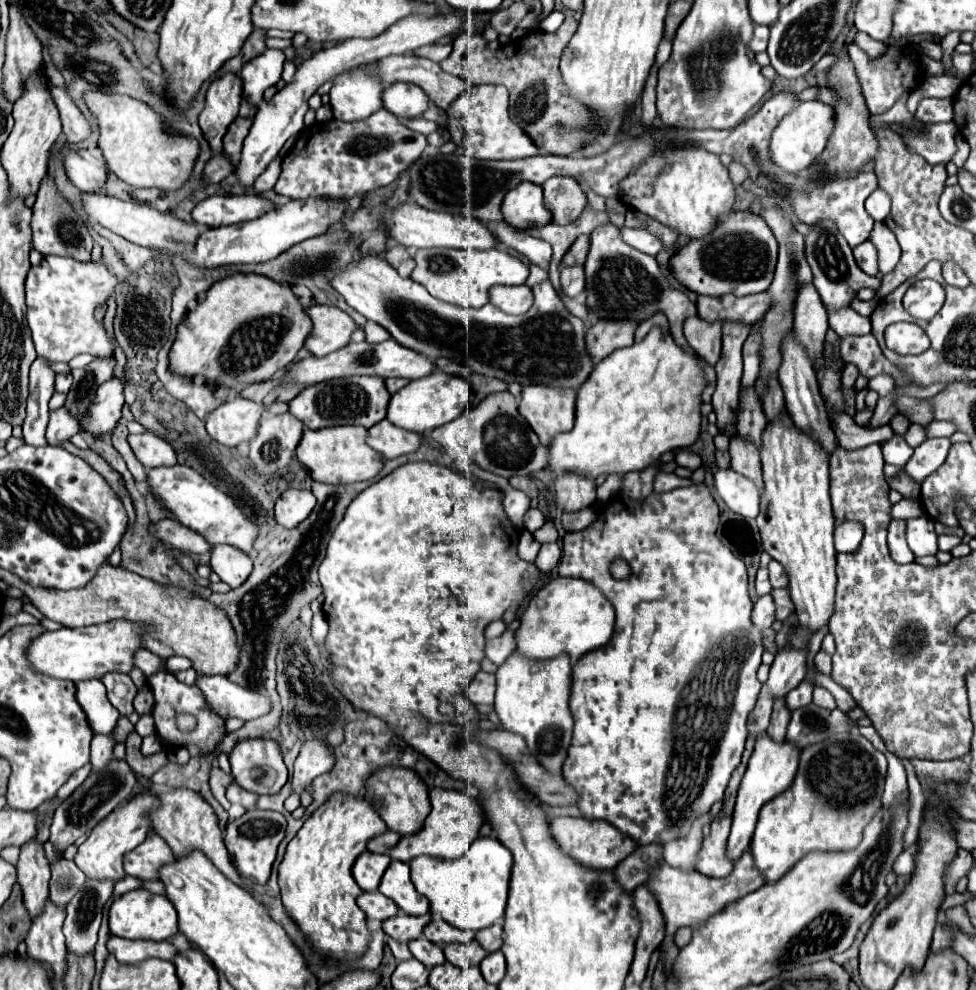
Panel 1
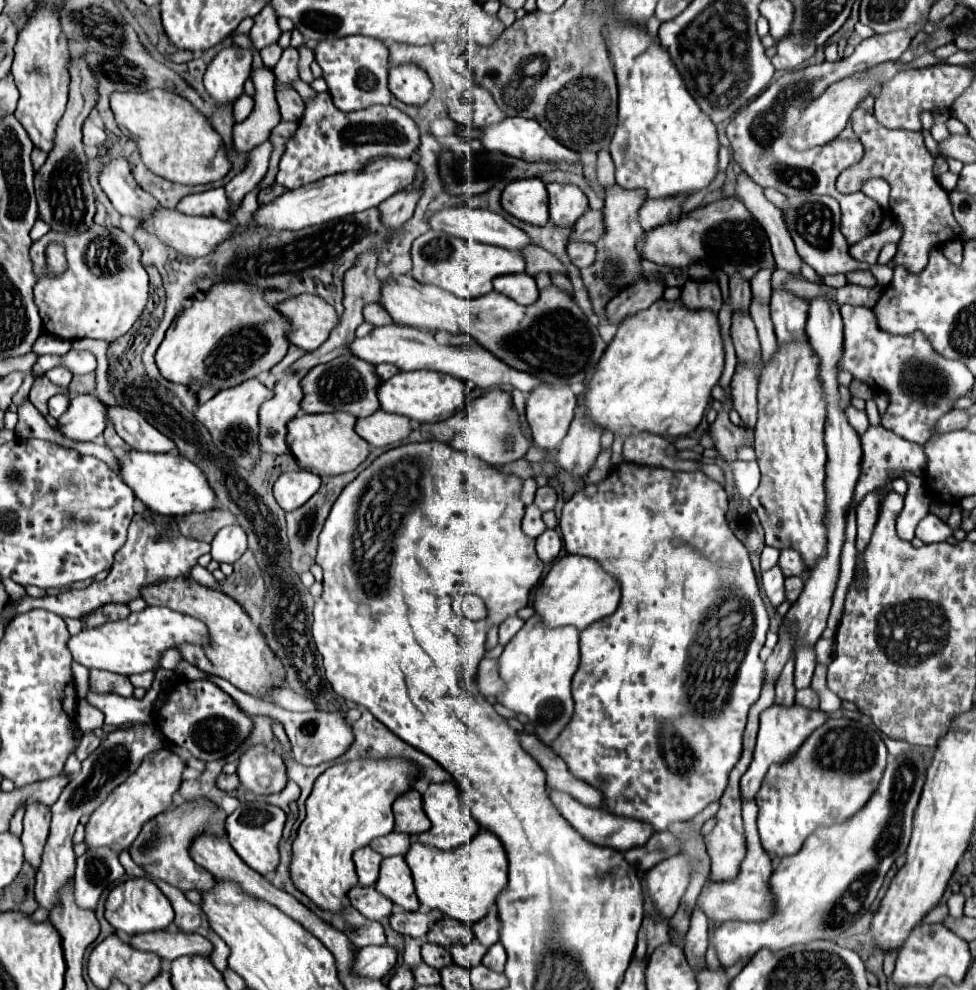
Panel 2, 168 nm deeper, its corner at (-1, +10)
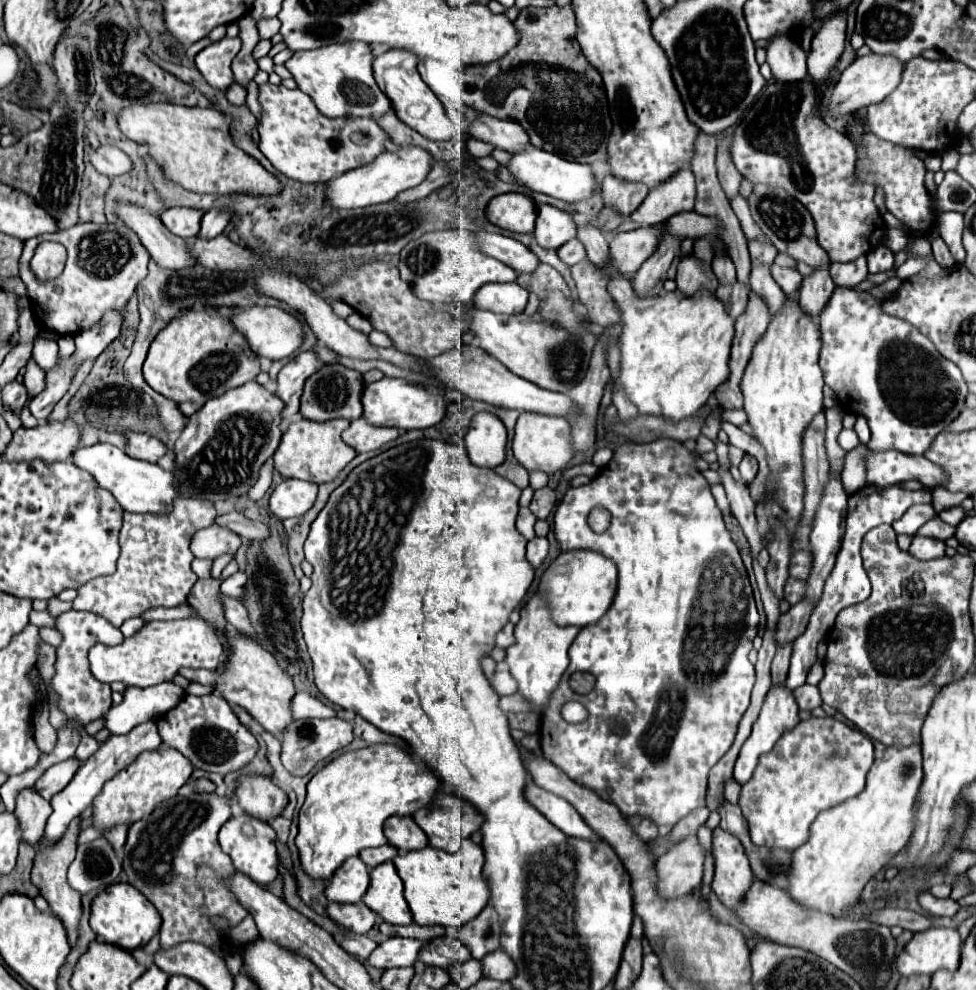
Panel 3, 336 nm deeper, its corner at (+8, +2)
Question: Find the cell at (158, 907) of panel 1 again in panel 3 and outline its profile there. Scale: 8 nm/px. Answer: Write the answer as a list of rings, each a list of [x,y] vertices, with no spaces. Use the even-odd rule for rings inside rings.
[[[111,884],[103,892],[99,892],[91,904],[91,928],[93,932],[103,938],[107,944],[115,944],[123,950],[135,950],[139,946],[145,946],[159,930],[161,918],[155,906],[139,894],[131,884]]]

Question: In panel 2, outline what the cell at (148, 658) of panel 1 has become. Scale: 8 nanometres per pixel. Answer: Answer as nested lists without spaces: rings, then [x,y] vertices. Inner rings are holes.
[[[168,650],[168,654],[164,656],[164,662],[160,662],[162,668],[168,668],[168,670],[176,670],[176,666],[182,662],[182,654],[178,650]]]

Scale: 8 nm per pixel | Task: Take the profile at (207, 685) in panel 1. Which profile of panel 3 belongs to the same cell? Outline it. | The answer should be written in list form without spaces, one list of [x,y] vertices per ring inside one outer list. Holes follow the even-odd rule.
[[[297,692],[291,700],[291,716],[299,718],[331,718],[335,712],[307,692]]]

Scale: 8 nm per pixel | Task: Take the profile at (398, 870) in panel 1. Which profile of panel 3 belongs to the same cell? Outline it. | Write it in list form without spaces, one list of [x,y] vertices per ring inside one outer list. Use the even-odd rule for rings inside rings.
[[[383,862],[371,870],[371,886],[363,902],[385,922],[411,924],[413,914],[403,898],[403,882],[393,862]]]

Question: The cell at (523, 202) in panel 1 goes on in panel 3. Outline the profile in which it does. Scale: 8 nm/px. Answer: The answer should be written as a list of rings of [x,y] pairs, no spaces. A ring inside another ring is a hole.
[[[507,192],[489,202],[487,218],[503,230],[531,234],[537,220],[537,206],[527,194]]]

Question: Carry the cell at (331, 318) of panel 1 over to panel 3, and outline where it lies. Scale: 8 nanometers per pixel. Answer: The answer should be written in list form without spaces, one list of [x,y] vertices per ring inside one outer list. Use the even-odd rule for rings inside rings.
[[[253,306],[239,314],[233,314],[231,320],[237,326],[237,330],[241,330],[245,334],[251,350],[263,358],[269,358],[269,360],[281,360],[281,358],[295,354],[297,350],[301,350],[301,344],[305,340],[303,324],[295,316],[291,316],[289,312],[285,312],[281,308]]]

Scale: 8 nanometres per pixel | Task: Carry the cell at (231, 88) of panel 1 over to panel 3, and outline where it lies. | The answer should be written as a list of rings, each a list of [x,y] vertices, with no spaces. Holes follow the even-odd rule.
[[[225,36],[223,40],[213,42],[211,46],[207,46],[197,54],[195,64],[209,86],[217,90],[227,90],[233,84],[231,62],[239,50],[241,50],[241,40]]]

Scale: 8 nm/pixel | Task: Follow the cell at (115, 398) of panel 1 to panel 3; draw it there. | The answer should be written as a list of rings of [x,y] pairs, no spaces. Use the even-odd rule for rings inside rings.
[[[47,420],[35,428],[19,428],[3,452],[5,460],[69,460],[71,452],[79,446],[81,430],[73,422]]]

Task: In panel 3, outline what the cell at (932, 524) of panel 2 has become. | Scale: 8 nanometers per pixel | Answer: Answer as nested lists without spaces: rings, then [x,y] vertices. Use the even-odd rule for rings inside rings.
[[[921,534],[913,536],[909,554],[915,556],[917,560],[931,560],[931,558],[941,558],[945,554],[945,542],[943,540],[935,540],[935,538],[927,538]]]

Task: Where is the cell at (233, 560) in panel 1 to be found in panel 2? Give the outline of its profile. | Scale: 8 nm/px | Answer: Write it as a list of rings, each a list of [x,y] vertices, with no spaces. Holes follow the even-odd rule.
[[[234,524],[234,526],[224,526],[224,528],[214,536],[210,554],[212,554],[212,558],[218,560],[220,564],[222,564],[222,562],[234,564],[234,562],[246,552],[246,546],[248,546],[246,534],[244,534],[244,530],[242,530],[238,524]]]

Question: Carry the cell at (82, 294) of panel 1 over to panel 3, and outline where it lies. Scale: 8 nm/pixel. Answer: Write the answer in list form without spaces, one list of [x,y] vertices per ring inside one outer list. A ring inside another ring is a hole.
[[[77,224],[69,230],[41,234],[25,242],[19,268],[21,279],[27,287],[27,296],[31,300],[35,320],[41,330],[53,332],[57,336],[75,336],[83,330],[93,328],[99,320],[115,310],[125,316],[125,306],[135,294],[137,284],[147,276],[149,254],[135,234],[123,224]],[[51,240],[67,248],[67,264],[59,278],[41,284],[33,273],[29,272],[29,260],[39,242]]]

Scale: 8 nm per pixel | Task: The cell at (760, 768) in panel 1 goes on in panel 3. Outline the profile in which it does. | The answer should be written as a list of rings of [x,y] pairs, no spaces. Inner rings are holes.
[[[773,686],[773,688],[769,690],[769,694],[767,694],[763,706],[761,706],[759,718],[757,718],[755,724],[753,724],[751,736],[747,738],[747,742],[743,744],[743,748],[741,748],[741,752],[739,752],[739,758],[737,758],[737,762],[735,762],[735,774],[733,774],[735,780],[737,780],[739,784],[745,784],[745,782],[753,776],[753,772],[755,772],[755,768],[757,768],[757,764],[759,764],[761,754],[771,752],[773,746],[775,746],[775,742],[777,742],[787,730],[795,728],[799,722],[801,722],[801,718],[799,718],[799,708],[797,708],[797,702],[795,702],[793,694],[791,694],[787,688],[783,688],[783,686]]]

